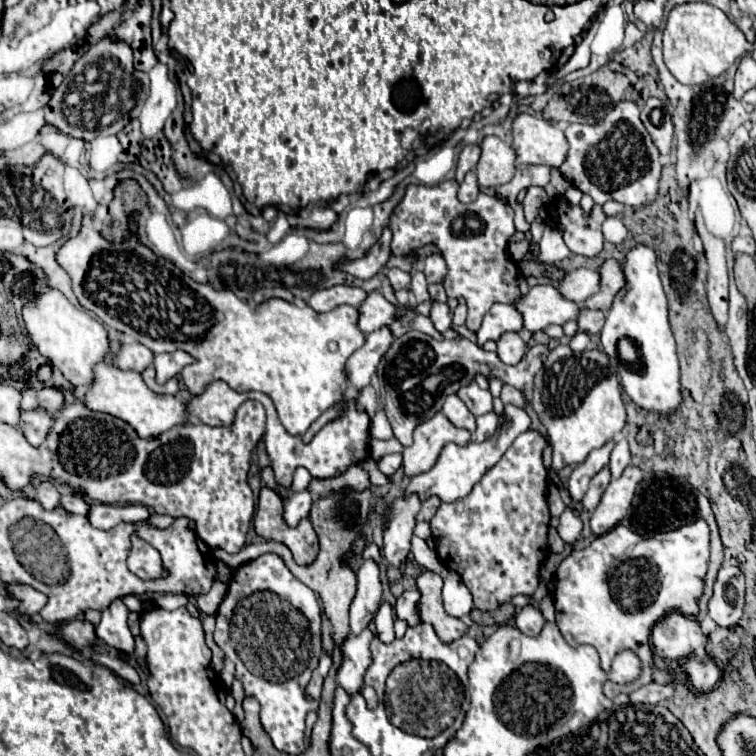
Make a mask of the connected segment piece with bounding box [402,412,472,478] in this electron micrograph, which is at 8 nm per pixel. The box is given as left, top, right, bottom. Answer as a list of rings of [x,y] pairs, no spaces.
[[[438,412],[430,420],[418,424],[418,428],[414,430],[412,446],[404,448],[404,452],[402,452],[404,474],[412,478],[416,474],[430,470],[434,466],[440,450],[448,442],[466,444],[466,442],[470,442],[470,438],[472,436],[468,430],[456,428],[442,412]]]

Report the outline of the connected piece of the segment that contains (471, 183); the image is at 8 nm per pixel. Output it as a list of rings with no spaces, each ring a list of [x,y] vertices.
[[[470,170],[464,178],[464,182],[460,184],[460,190],[458,190],[458,200],[460,202],[472,202],[476,196],[478,196],[478,180],[476,180],[476,172]]]

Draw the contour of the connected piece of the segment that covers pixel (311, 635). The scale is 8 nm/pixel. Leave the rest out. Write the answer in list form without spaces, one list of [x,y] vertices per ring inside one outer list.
[[[264,554],[236,568],[232,572],[228,592],[216,612],[214,642],[224,650],[226,658],[236,664],[236,678],[242,682],[246,696],[260,702],[260,722],[274,748],[286,754],[302,754],[306,750],[304,720],[310,710],[318,710],[318,702],[308,700],[304,696],[304,688],[322,654],[320,614],[322,610],[314,590],[302,584],[278,554]]]

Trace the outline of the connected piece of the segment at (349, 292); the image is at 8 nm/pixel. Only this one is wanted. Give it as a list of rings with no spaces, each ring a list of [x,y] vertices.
[[[332,286],[332,288],[324,288],[318,290],[310,296],[308,304],[310,308],[314,308],[316,312],[330,312],[332,308],[340,306],[340,304],[348,304],[348,306],[358,306],[362,304],[366,298],[366,292],[362,288],[352,288],[352,286]]]

